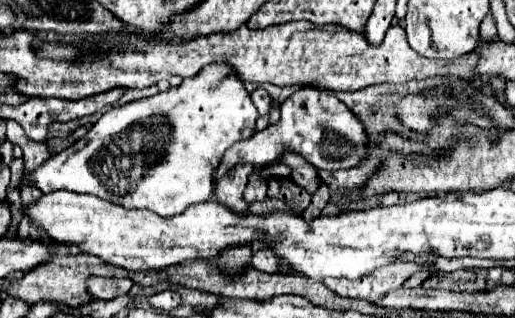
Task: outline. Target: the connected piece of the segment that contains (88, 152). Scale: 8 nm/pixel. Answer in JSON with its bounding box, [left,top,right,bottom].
[19,63,259,217]

